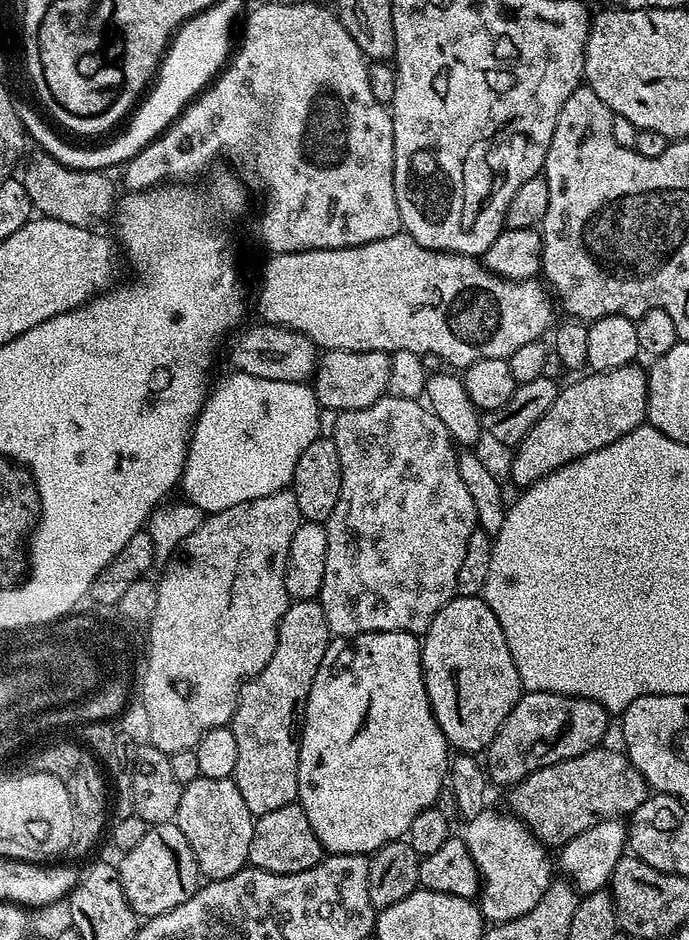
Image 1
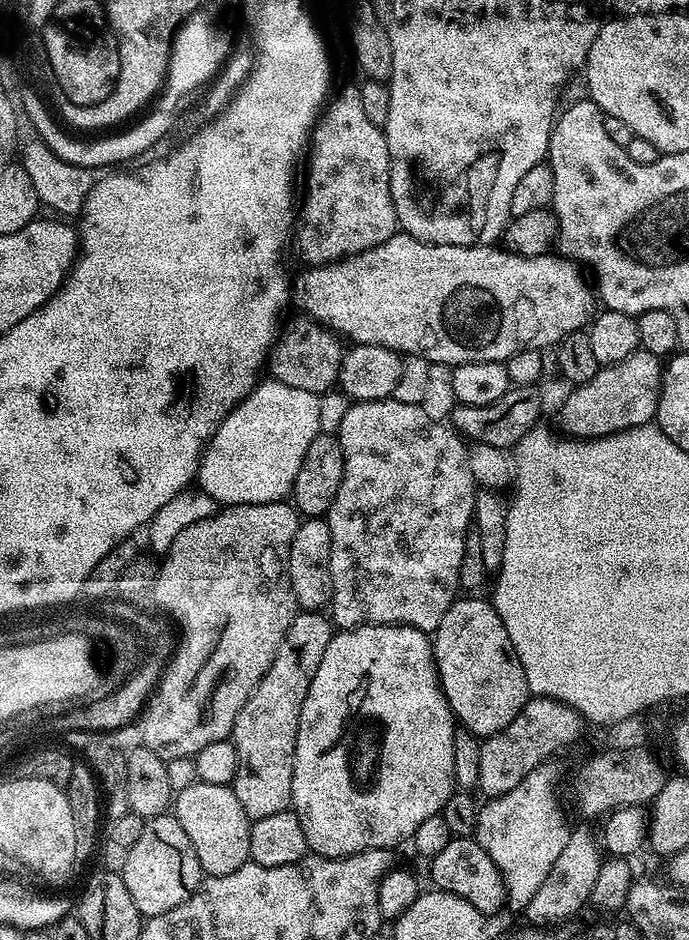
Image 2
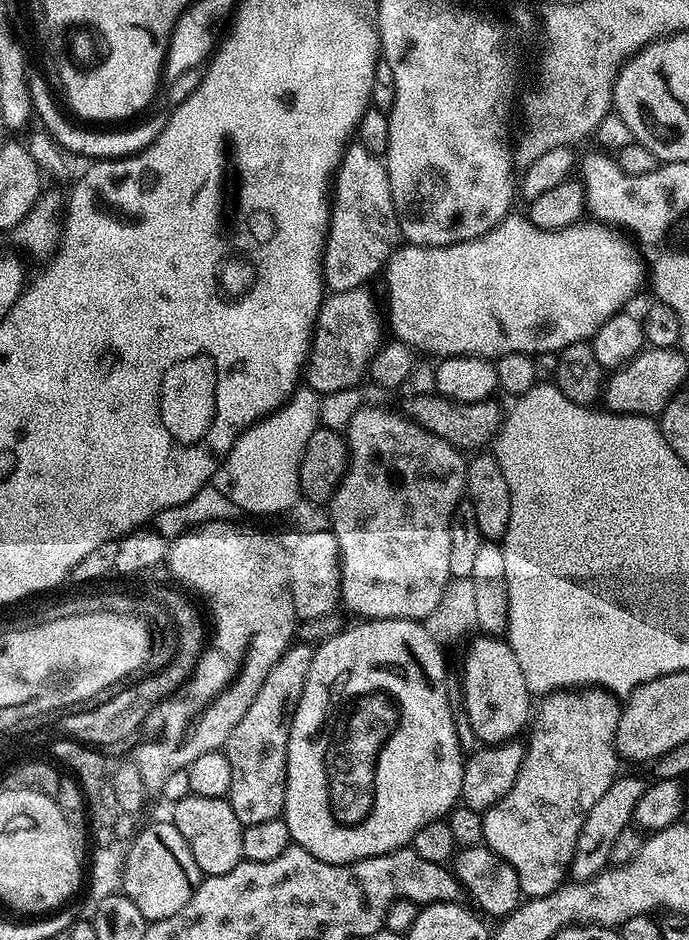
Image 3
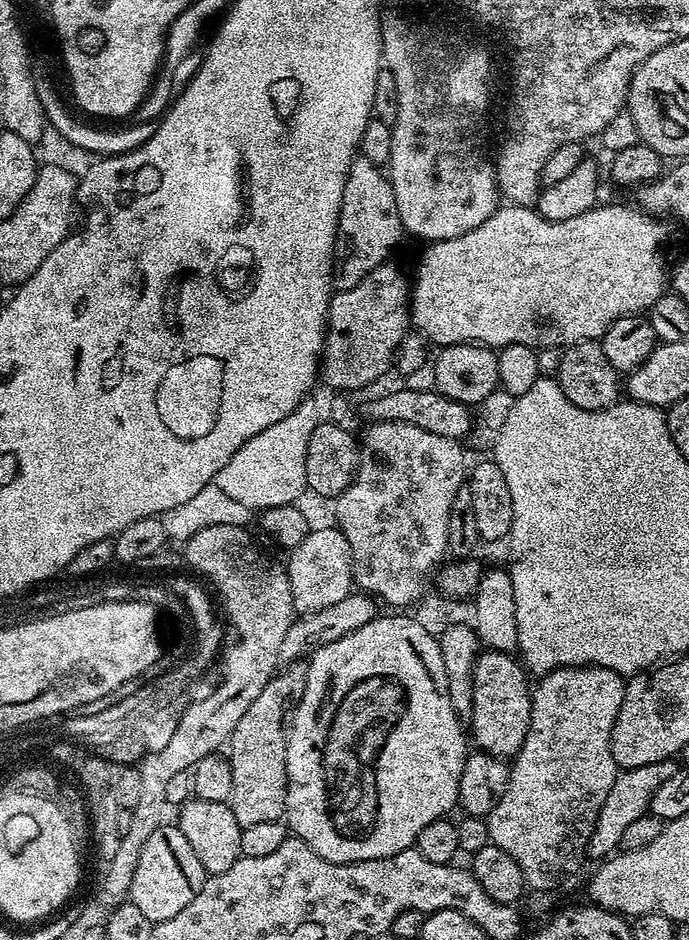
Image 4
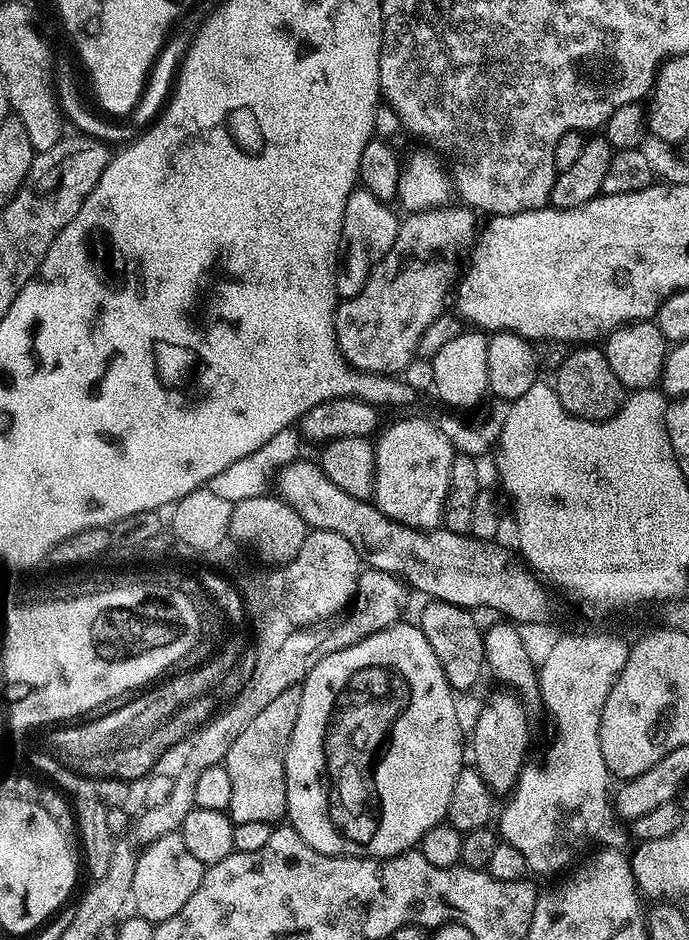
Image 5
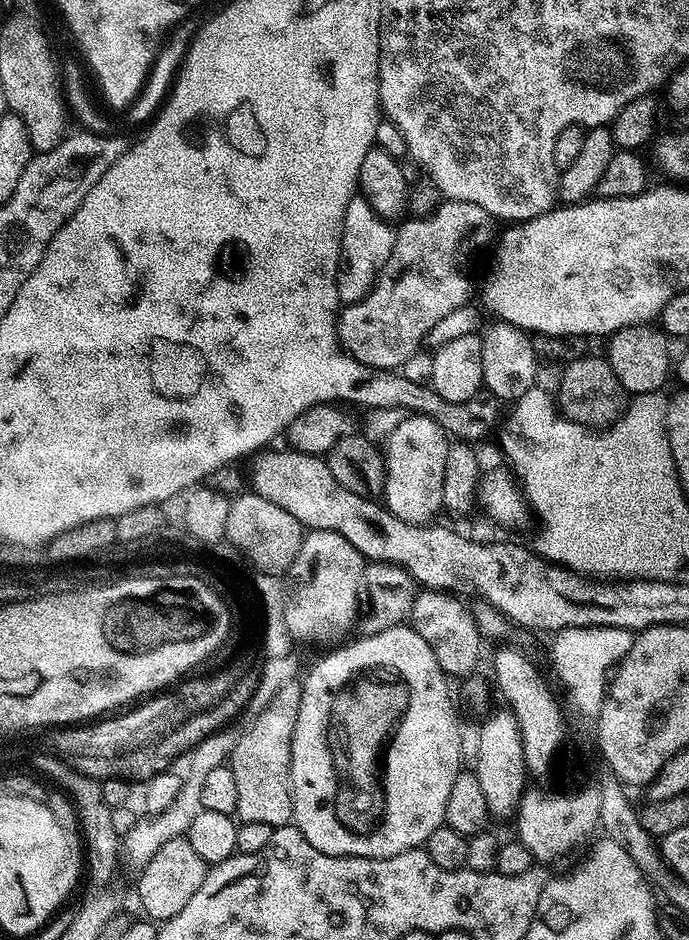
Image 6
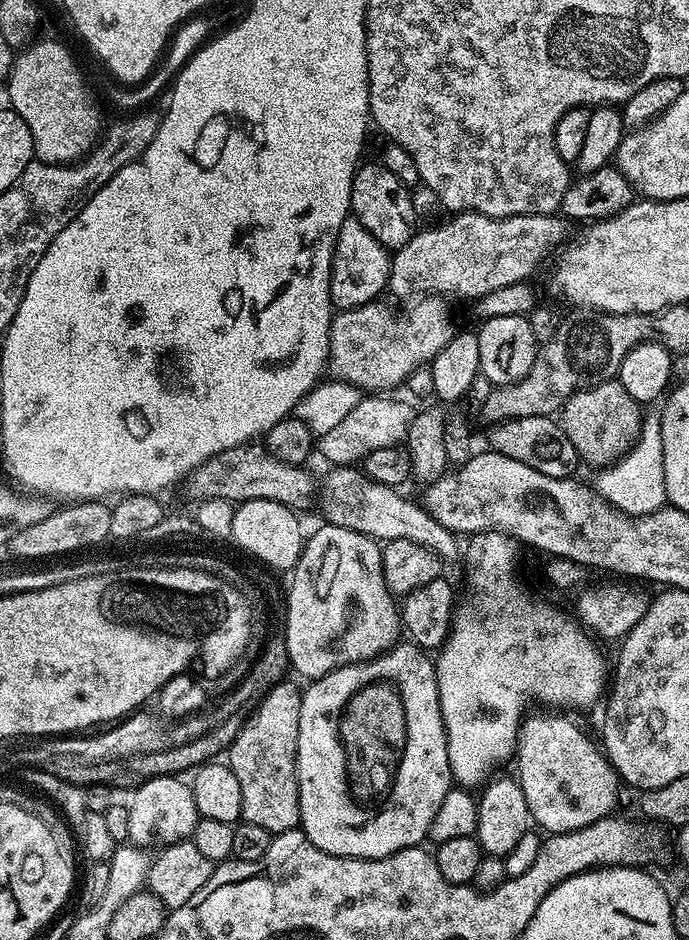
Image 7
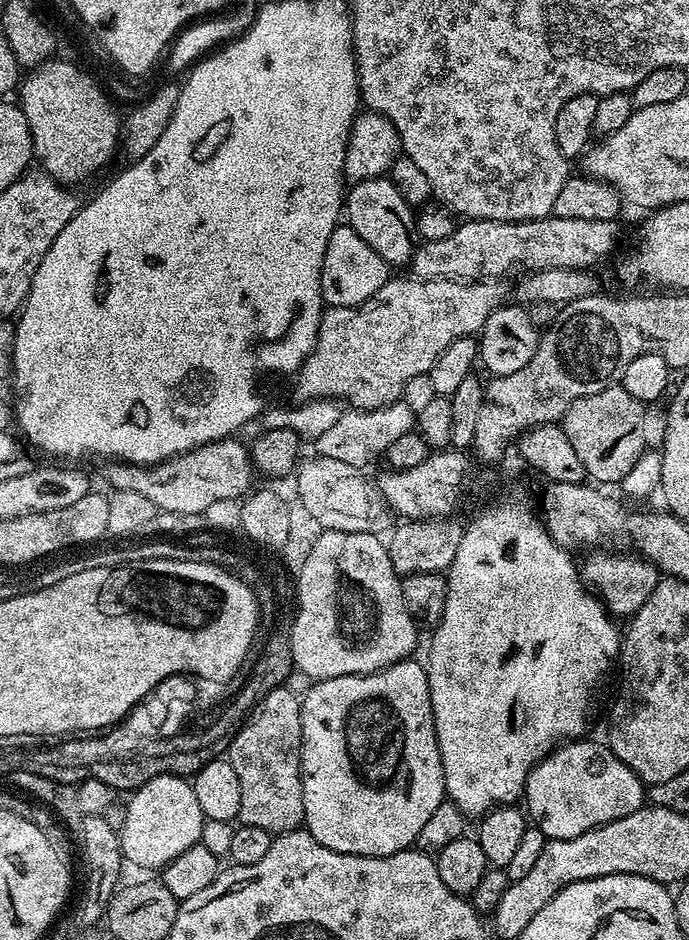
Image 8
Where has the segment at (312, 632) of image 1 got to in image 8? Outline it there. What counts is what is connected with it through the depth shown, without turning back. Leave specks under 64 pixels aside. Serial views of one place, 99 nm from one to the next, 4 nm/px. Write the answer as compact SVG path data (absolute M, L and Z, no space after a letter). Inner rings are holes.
M291 687L275 688L256 703L250 715L236 729L231 737L232 745L226 752L226 758L238 774L238 783L242 786L242 810L238 817L240 824L258 826L273 834L295 832L304 822L304 803L302 802L302 778L300 777L300 745L303 744L302 722L300 721L299 695L291 692Z

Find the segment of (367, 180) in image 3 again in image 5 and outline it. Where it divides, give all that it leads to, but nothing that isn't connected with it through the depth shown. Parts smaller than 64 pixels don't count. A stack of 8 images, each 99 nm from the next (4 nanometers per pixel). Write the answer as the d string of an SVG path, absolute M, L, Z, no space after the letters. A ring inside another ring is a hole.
M363 186L357 187L355 192L348 195L340 235L342 255L336 266L337 297L347 298L358 294L362 286L366 286L368 275L374 270L374 266L384 258L390 246L394 246L394 238L398 238L400 220L388 208L391 207L385 201L379 200Z

